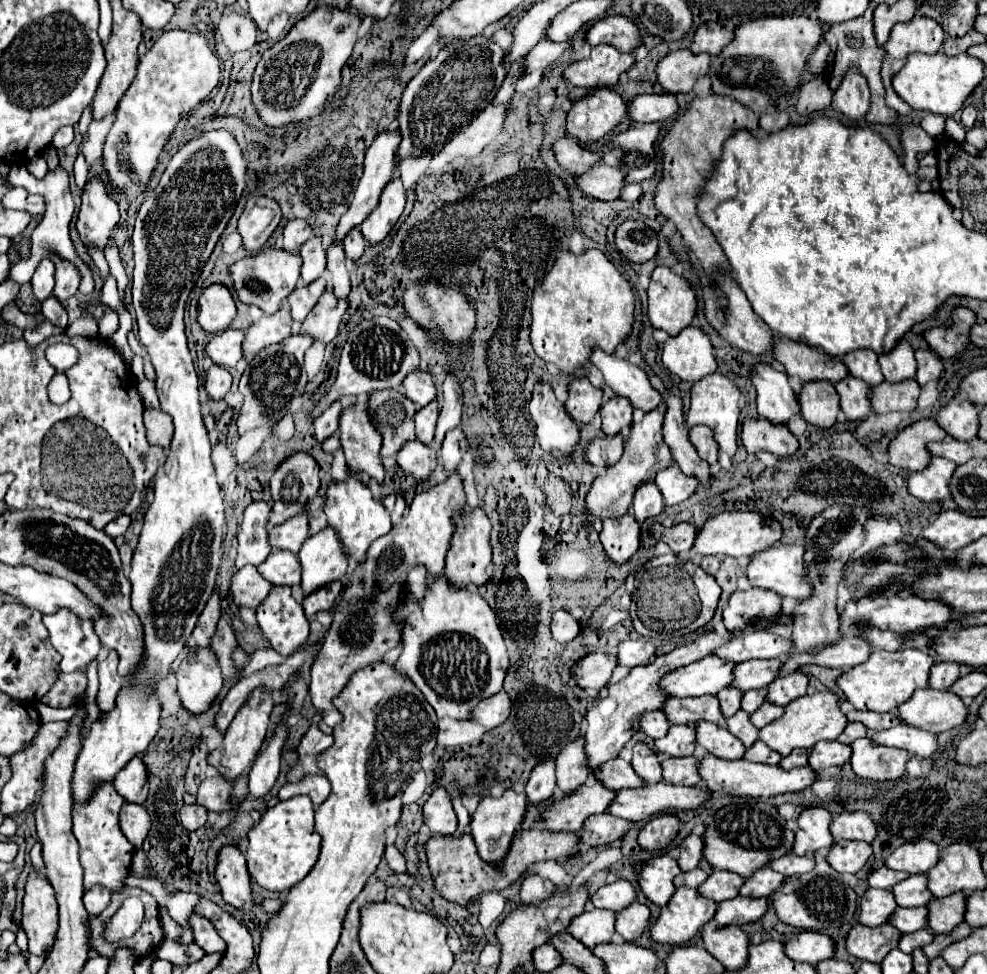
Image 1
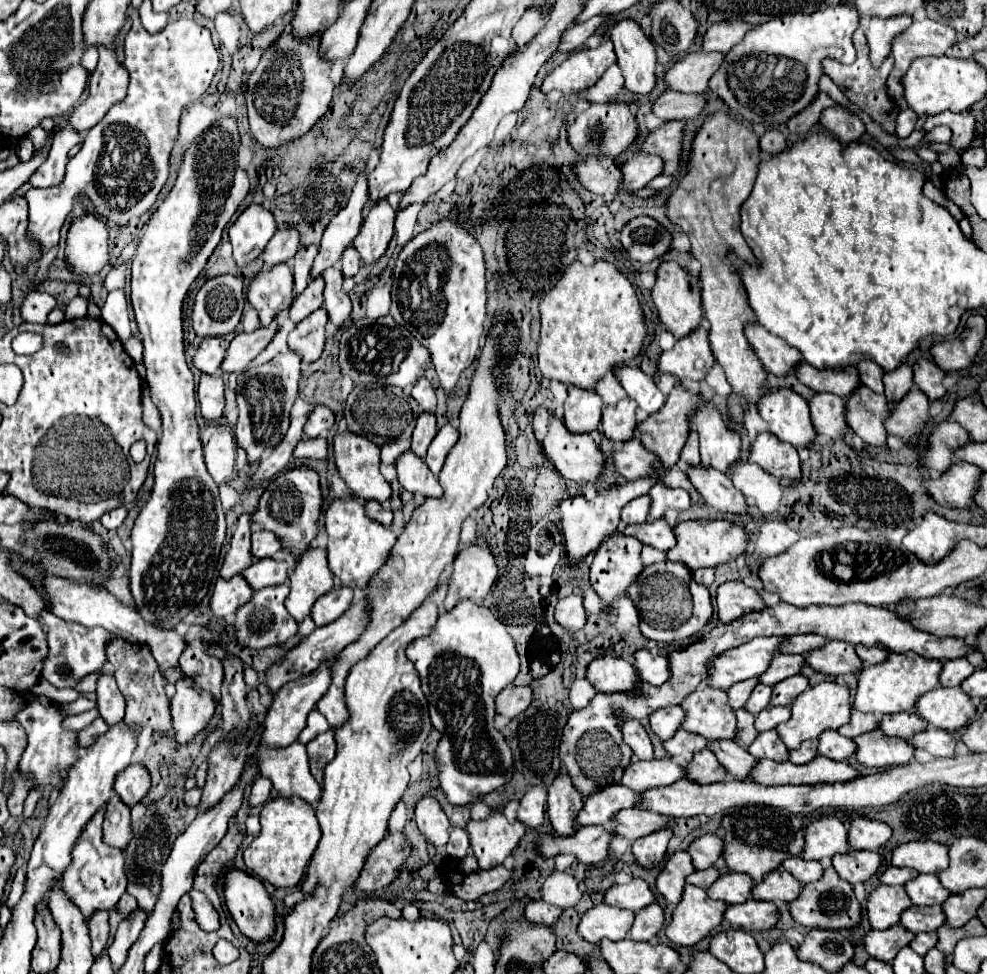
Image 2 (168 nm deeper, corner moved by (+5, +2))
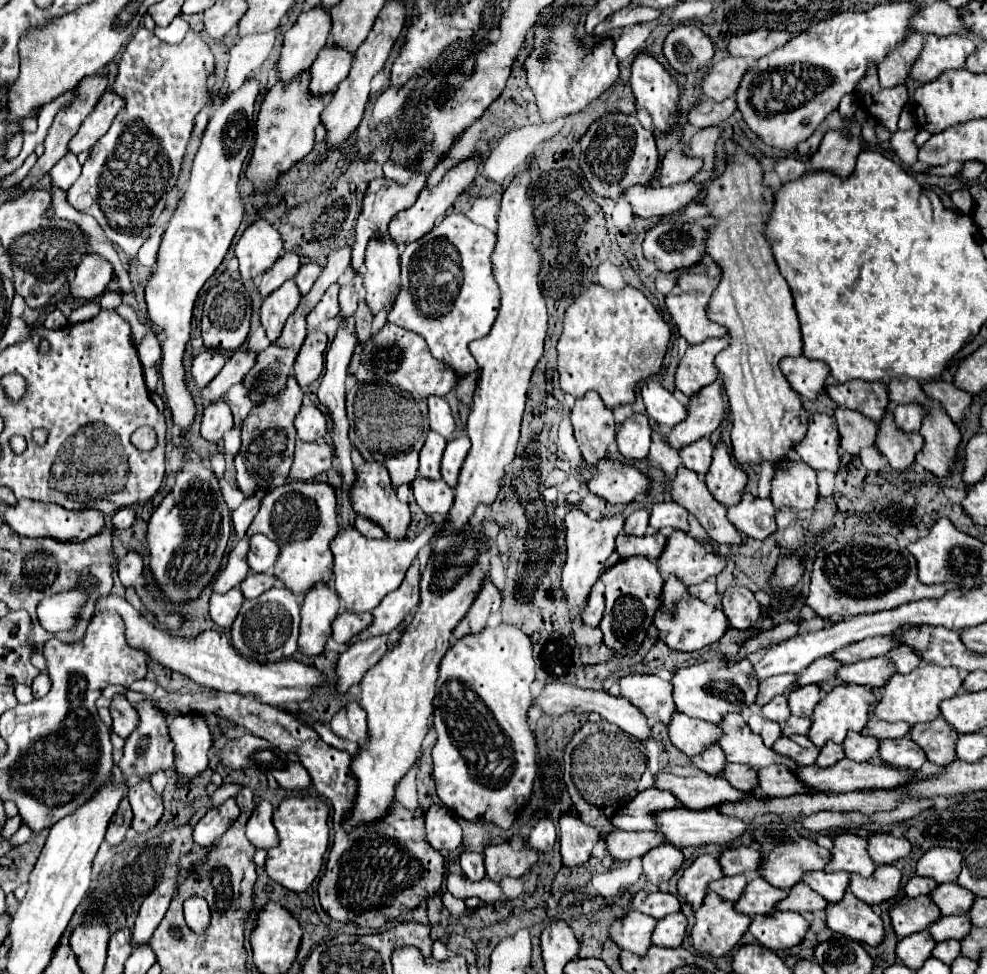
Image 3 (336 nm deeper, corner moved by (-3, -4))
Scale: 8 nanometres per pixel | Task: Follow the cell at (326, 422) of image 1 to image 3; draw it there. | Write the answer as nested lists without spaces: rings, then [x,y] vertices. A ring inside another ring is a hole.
[[[302,406],[298,418],[294,418],[294,426],[298,438],[304,442],[314,442],[318,436],[328,432],[326,416],[316,406]]]

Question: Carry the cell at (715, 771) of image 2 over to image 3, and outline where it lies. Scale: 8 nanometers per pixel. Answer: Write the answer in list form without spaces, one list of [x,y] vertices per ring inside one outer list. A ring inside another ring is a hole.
[[[726,764],[724,774],[722,774],[734,788],[750,792],[758,788],[758,774],[754,768],[746,768],[744,764]]]

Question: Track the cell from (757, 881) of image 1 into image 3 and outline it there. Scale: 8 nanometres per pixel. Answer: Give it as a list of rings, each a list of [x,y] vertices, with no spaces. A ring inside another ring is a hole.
[[[800,882],[794,888],[790,888],[788,898],[784,898],[782,902],[776,904],[776,910],[792,910],[792,912],[808,914],[808,912],[824,910],[826,906],[828,906],[828,902],[818,892],[814,892],[808,884]]]

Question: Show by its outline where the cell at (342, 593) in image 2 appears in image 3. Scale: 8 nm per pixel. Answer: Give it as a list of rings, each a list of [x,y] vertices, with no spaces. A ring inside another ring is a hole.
[[[342,612],[332,624],[332,638],[338,644],[346,644],[348,640],[352,640],[360,632],[364,632],[372,624],[372,620],[374,620],[374,616],[370,612],[366,612],[366,614]]]

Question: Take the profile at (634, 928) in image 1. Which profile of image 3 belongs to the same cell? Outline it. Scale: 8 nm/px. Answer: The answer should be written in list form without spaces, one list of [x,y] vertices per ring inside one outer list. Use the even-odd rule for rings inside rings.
[[[682,912],[670,914],[658,920],[656,930],[652,934],[652,944],[664,946],[664,948],[680,948],[684,934],[686,934],[686,926],[688,926],[688,920]]]

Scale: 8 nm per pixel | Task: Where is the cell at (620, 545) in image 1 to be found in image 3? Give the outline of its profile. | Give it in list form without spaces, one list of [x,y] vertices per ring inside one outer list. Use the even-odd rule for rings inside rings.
[[[634,556],[606,570],[602,574],[602,582],[606,586],[606,592],[604,592],[606,610],[600,622],[600,630],[604,632],[604,644],[616,656],[622,656],[622,658],[636,656],[642,642],[648,638],[648,628],[652,624],[654,608],[658,608],[660,604],[662,586],[664,586],[660,572],[656,564],[652,564],[644,556]]]

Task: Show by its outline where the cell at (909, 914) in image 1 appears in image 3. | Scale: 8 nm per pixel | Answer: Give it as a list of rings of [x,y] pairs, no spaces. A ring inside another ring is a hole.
[[[942,916],[942,920],[936,920],[930,926],[930,934],[936,942],[942,940],[964,940],[970,934],[970,916]]]

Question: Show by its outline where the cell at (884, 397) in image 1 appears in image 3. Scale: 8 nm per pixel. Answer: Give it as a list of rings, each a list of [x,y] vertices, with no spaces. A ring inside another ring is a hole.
[[[938,406],[924,418],[920,434],[924,436],[926,444],[922,452],[918,452],[916,462],[938,478],[950,476],[962,440],[958,426],[954,426],[950,416],[946,416],[946,412]]]

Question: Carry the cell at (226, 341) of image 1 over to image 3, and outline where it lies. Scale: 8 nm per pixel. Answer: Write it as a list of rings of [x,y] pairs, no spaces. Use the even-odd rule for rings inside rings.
[[[206,350],[198,354],[192,360],[192,370],[190,370],[194,384],[198,388],[204,388],[222,370],[224,364],[226,364],[226,358],[222,356],[220,350]]]

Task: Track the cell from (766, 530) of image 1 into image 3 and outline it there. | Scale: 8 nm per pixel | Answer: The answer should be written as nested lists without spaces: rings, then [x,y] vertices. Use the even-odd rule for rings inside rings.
[[[682,530],[670,532],[656,566],[662,576],[674,574],[684,586],[700,584],[724,570],[726,560],[708,552],[702,542]]]

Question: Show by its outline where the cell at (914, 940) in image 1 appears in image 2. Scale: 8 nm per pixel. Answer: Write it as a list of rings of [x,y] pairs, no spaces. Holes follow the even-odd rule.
[[[918,932],[918,934],[914,936],[914,942],[910,942],[910,948],[912,948],[914,952],[918,952],[920,956],[924,956],[930,948],[936,946],[936,942],[938,942],[936,932]]]

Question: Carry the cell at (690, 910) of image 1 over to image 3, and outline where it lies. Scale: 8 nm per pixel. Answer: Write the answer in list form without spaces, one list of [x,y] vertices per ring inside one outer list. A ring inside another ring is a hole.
[[[708,892],[704,904],[696,910],[692,944],[700,954],[724,956],[736,948],[752,918],[734,910],[734,902]]]

